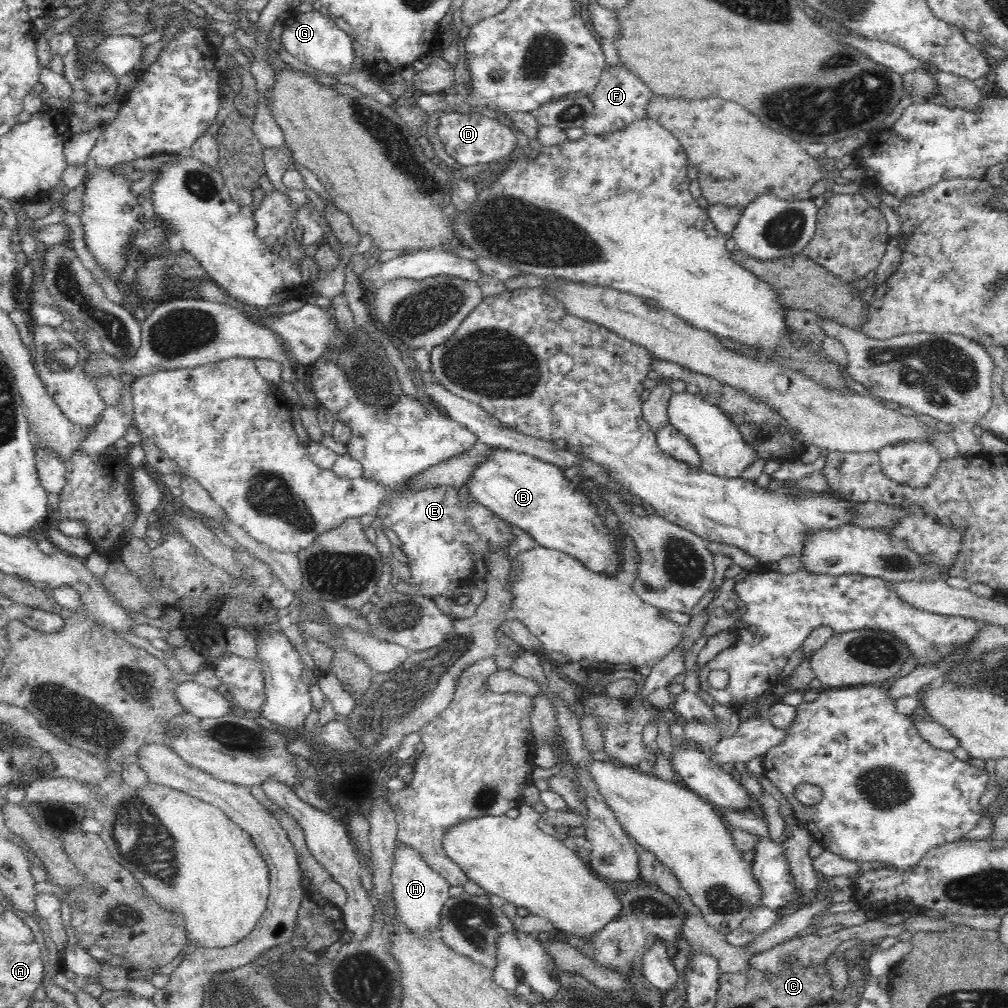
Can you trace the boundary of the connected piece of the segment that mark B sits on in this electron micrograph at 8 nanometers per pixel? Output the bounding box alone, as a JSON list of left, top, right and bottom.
[466,449,624,578]

